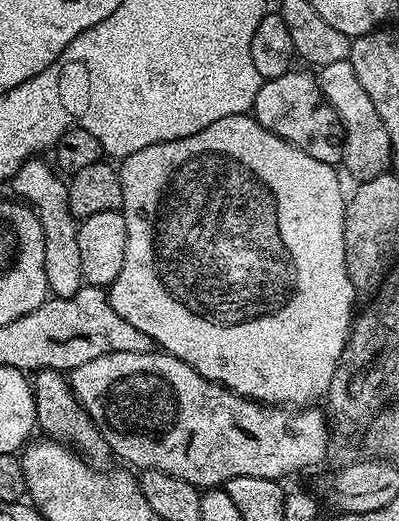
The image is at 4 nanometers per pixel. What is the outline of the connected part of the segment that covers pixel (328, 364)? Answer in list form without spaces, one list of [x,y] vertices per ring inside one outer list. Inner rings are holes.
[[[249,113],[223,117],[219,121],[207,125],[207,129],[203,129],[199,133],[176,139],[175,141],[163,141],[155,145],[147,145],[147,149],[139,149],[139,153],[131,153],[126,159],[120,160],[121,205],[119,210],[125,217],[125,225],[127,227],[127,253],[123,257],[123,269],[119,269],[119,277],[107,291],[109,304],[115,309],[115,313],[119,313],[119,317],[123,317],[123,321],[135,325],[135,329],[139,329],[139,333],[146,335],[164,354],[173,355],[179,361],[194,367],[210,383],[220,383],[228,391],[234,391],[236,395],[244,395],[250,401],[266,405],[307,405],[312,401],[317,401],[317,398],[320,400],[329,387],[335,383],[337,363],[340,361],[351,328],[351,315],[349,317],[349,291],[351,292],[351,284],[344,272],[344,256],[339,254],[342,250],[342,227],[345,224],[346,200],[343,198],[343,195],[341,199],[341,183],[337,180],[336,173],[327,164],[328,162],[325,159],[316,159],[306,155],[305,152],[299,150],[295,145],[283,141],[275,133],[271,133],[266,127],[259,125],[252,114]]]

